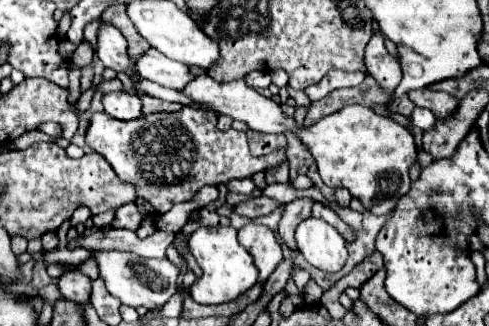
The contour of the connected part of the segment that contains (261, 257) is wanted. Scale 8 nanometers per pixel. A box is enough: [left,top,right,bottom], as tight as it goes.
[239,221,283,281]

